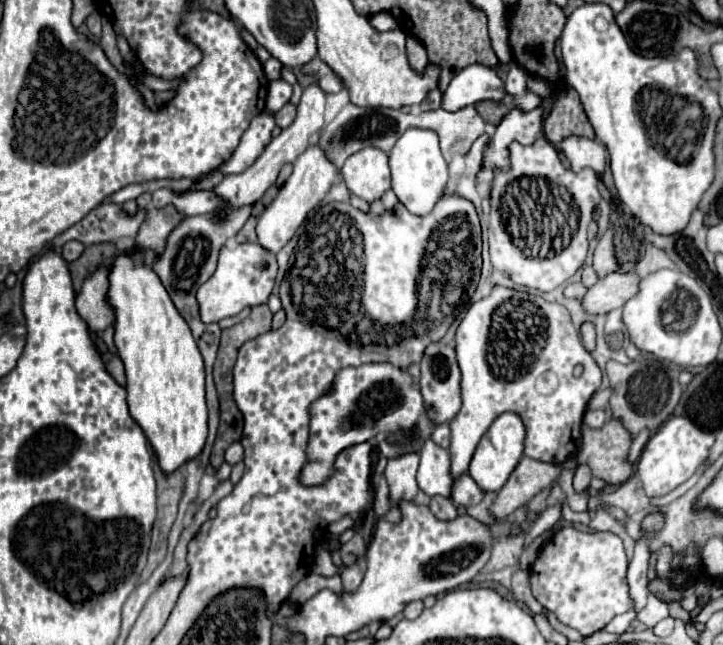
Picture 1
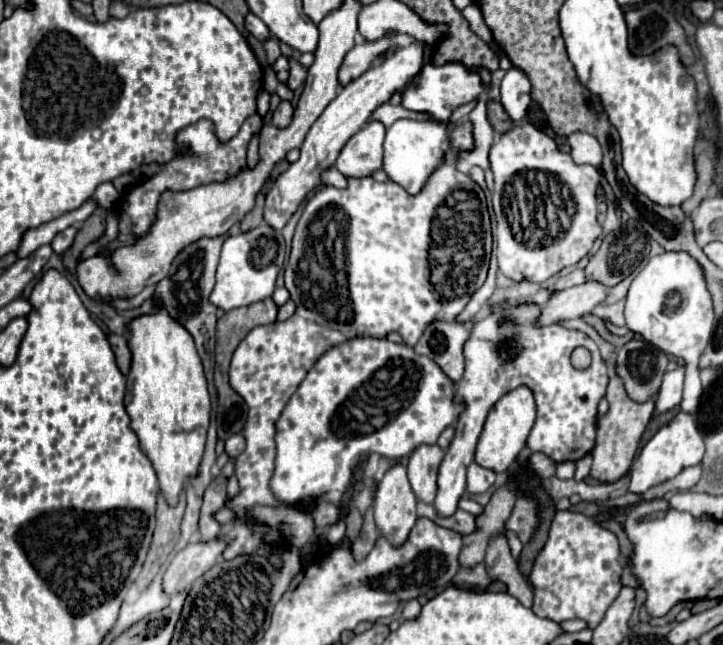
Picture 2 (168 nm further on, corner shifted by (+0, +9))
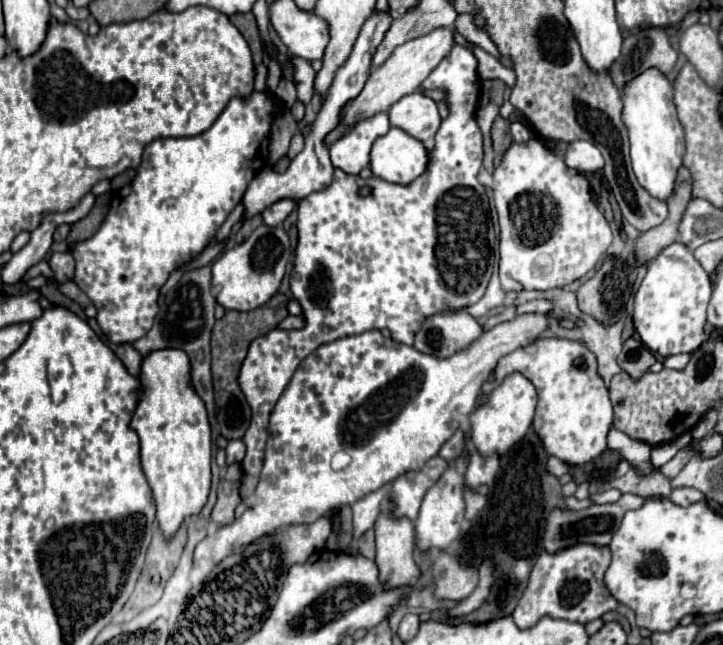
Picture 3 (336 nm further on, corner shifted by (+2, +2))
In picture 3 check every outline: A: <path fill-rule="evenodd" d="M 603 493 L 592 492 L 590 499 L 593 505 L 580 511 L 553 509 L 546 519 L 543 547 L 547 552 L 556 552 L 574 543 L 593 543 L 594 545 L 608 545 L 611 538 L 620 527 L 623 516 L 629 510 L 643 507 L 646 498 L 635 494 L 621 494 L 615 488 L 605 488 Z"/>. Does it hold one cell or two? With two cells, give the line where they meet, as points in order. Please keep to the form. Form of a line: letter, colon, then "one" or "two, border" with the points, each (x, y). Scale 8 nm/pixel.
A: two, border (621, 494), (615, 502), (594, 504)

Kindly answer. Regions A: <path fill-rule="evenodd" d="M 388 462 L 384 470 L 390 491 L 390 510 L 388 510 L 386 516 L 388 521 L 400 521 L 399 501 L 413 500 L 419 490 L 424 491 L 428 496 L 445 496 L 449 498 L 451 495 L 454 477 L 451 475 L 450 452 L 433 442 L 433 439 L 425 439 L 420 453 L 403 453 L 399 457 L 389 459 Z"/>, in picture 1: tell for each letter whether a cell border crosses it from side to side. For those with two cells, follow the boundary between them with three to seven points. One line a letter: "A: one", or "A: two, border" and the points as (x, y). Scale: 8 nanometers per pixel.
A: two, border (420, 453), (415, 473), (415, 480), (420, 489)

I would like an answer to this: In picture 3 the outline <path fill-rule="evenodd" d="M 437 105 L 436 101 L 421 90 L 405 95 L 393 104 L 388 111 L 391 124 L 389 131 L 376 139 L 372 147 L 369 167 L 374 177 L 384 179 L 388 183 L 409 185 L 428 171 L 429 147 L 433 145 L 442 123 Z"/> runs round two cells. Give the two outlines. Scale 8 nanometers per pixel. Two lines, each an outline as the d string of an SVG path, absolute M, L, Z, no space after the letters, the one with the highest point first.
M421 90L405 95L389 109L390 124L431 147L442 123L437 105Z
M392 125L387 134L376 139L369 162L374 177L397 185L416 182L428 171L428 165L429 147Z

